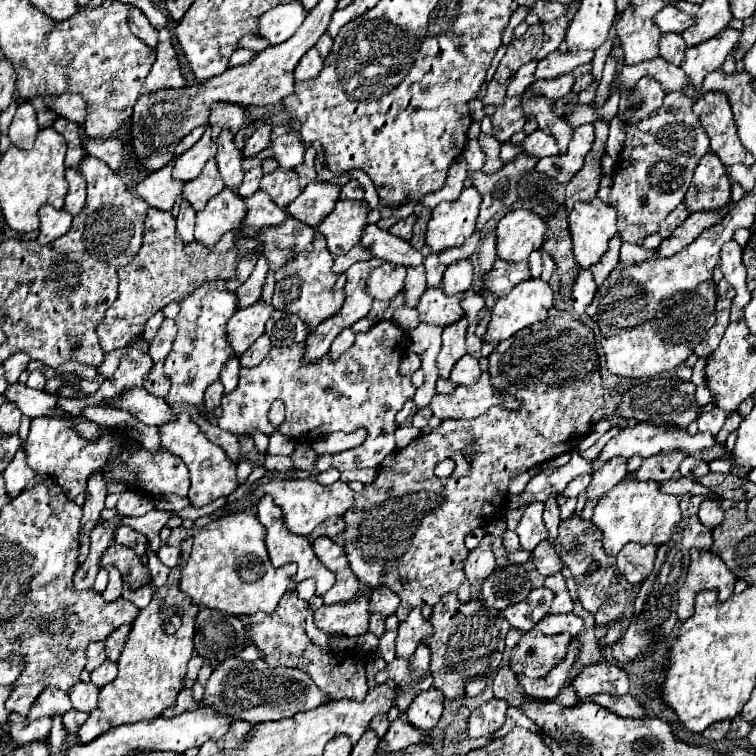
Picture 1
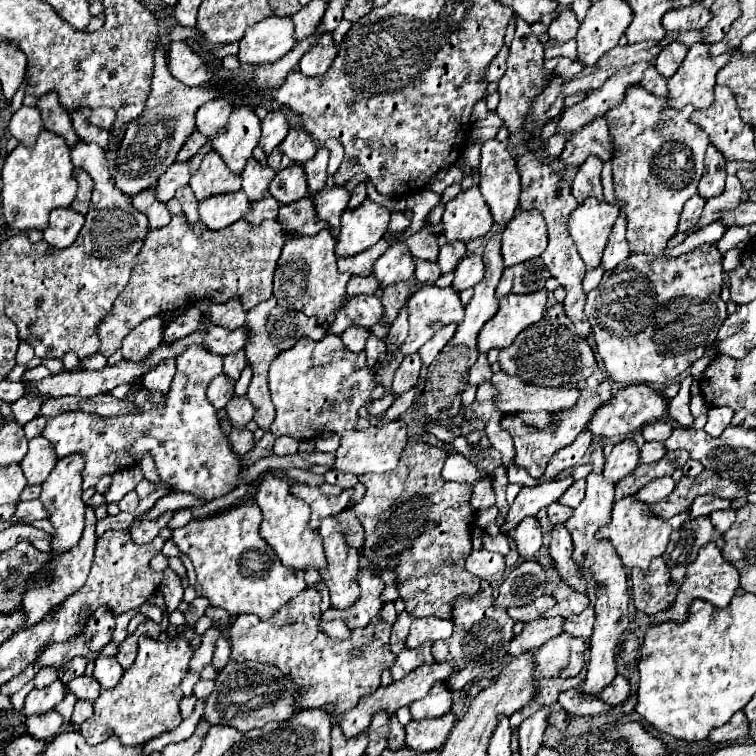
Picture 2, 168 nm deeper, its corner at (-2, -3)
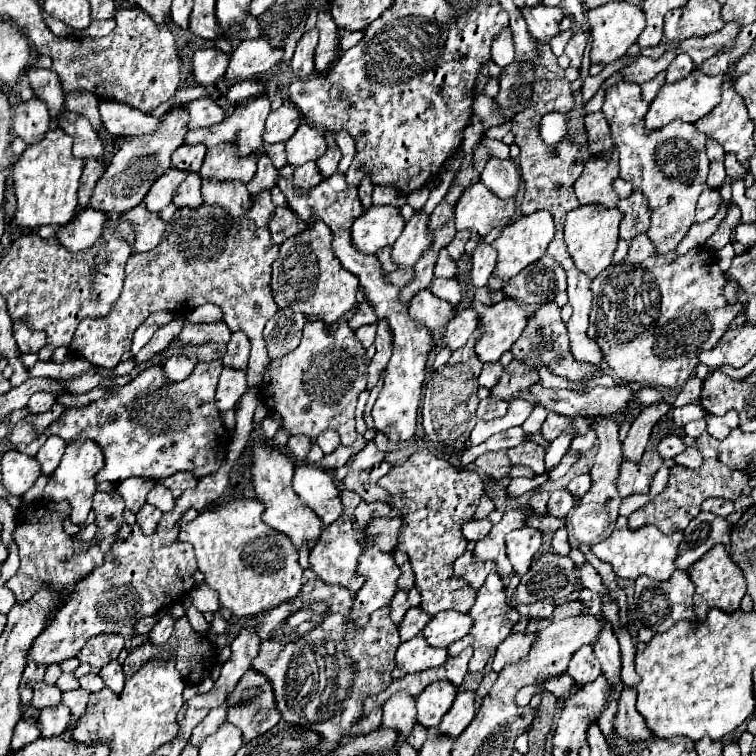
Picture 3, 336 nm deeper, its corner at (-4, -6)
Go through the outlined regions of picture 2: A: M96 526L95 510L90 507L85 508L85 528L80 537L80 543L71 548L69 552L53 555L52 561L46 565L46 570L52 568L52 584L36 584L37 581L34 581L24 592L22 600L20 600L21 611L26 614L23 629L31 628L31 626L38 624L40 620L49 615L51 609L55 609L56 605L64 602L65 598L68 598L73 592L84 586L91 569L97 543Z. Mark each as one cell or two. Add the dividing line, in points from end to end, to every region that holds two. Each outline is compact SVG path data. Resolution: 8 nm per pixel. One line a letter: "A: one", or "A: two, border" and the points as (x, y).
A: one

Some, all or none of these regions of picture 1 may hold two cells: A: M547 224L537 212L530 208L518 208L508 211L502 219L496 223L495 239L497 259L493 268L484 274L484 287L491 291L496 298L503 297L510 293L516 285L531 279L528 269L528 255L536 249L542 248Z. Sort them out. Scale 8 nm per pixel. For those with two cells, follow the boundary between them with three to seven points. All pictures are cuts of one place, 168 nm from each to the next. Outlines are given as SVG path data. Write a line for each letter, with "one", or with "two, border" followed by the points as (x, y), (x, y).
A: two, border (497, 258), (513, 262), (527, 260)

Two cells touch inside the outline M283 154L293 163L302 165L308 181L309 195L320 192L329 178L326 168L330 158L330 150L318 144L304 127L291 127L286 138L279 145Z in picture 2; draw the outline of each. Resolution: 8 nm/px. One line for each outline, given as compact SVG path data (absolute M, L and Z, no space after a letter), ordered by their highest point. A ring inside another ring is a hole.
M291 127L279 147L293 163L301 165L316 156L320 144L313 140L308 132L304 131L304 127Z
M320 144L316 156L312 157L312 160L303 162L302 168L305 171L305 176L308 181L309 195L320 192L325 187L326 179L329 178L326 168L328 168L328 161L330 158L330 150L325 148L323 144Z

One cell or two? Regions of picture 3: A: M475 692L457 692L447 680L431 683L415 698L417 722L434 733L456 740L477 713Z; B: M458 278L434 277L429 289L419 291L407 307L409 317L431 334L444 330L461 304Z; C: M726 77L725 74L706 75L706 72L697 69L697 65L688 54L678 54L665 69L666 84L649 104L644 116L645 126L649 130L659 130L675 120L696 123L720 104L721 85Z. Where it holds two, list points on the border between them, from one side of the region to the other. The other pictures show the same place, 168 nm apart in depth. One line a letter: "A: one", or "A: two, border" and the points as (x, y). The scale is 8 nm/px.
A: two, border (457, 692), (451, 706), (440, 718), (439, 723), (432, 729)
B: two, border (428, 289), (449, 302), (456, 309)
C: two, border (696, 68), (685, 77), (666, 83)

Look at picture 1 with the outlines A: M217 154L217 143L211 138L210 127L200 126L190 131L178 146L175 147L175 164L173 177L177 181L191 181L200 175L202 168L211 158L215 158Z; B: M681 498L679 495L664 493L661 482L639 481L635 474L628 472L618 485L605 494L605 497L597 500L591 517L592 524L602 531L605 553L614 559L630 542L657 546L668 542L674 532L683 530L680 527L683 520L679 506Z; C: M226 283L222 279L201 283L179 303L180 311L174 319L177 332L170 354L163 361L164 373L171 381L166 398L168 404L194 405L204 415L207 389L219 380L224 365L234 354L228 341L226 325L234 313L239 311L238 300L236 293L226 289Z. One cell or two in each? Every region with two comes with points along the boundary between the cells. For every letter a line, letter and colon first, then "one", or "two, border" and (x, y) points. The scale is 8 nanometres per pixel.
A: two, border (205, 126), (199, 139), (175, 156)
B: one
C: one

